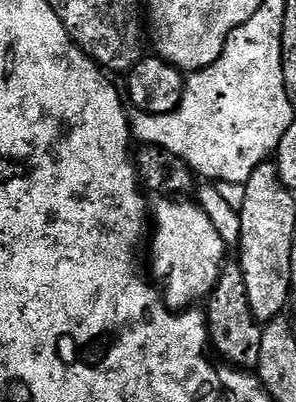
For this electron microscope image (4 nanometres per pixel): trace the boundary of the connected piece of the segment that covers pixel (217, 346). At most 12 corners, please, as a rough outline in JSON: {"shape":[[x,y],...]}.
{"shape":[[238,262],[206,298],[211,351],[255,370],[262,324]]}

